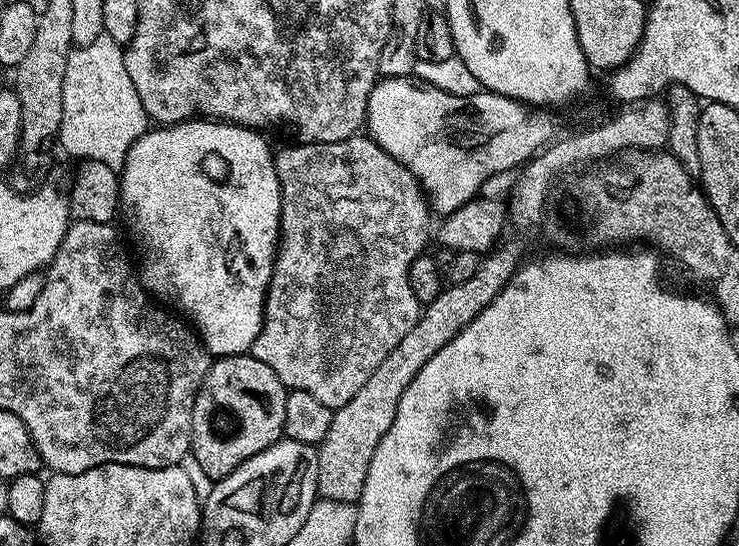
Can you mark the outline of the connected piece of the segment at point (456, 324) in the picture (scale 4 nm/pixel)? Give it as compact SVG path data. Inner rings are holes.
M505 239L497 243L491 252L481 259L478 270L474 270L474 278L466 278L466 282L453 284L445 287L443 292L434 298L420 313L420 320L382 358L382 363L370 378L362 385L362 390L346 402L346 406L335 409L332 413L330 430L327 442L319 445L314 461L314 472L316 468L316 496L322 500L333 500L334 502L346 502L356 504L359 501L362 490L366 486L366 474L370 470L370 458L374 458L374 450L378 450L378 442L390 430L390 422L394 422L394 414L398 414L398 402L402 402L402 394L410 382L414 382L414 374L426 366L426 362L442 346L450 343L467 326L476 315L494 298L506 285L512 281L512 275L522 263L520 257L520 244L516 240ZM339 432L360 432L360 448L351 448L348 444L336 444L340 440Z

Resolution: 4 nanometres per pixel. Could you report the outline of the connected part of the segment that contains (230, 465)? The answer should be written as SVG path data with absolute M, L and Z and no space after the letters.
M251 354L242 356L221 356L213 359L208 366L208 373L196 395L194 414L192 415L192 446L190 455L196 459L198 466L206 470L206 474L213 482L221 476L228 476L242 462L254 458L270 445L277 444L284 436L286 422L286 398L289 389L274 374L266 362L258 362Z

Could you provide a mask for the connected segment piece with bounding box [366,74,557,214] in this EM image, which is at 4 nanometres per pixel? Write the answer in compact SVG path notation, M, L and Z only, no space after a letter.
M415 74L411 76L385 76L376 81L374 90L370 94L366 132L379 148L386 150L386 154L390 154L402 166L406 166L406 170L410 170L412 177L420 183L420 189L424 191L431 211L433 213L440 212L439 214L447 214L454 210L458 210L468 200L477 199L483 183L490 179L492 175L502 171L516 170L527 164L533 156L537 155L537 153L539 153L541 149L543 149L545 145L557 135L556 124L552 121L552 116L548 112L551 111L545 110L540 106L525 104L523 100L512 100L510 97L503 96L497 92L481 90L474 94L470 94L469 96L455 96L446 90L438 90L438 86L434 86L430 82L421 80L420 77Z

